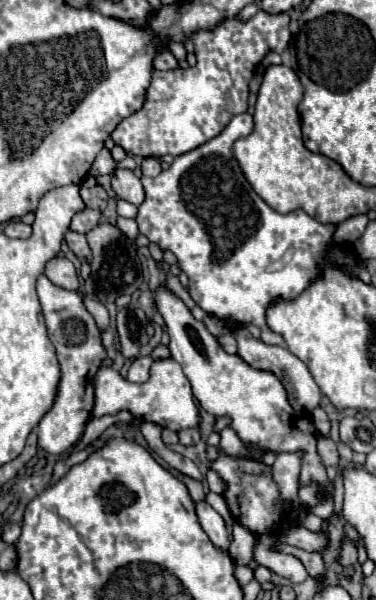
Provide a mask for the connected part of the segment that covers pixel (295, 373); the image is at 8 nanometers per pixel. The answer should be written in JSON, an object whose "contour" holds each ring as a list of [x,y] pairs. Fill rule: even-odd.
{"contour":[[[235,329],[235,331],[233,331],[233,337],[237,339],[237,355],[239,355],[245,363],[249,363],[249,365],[255,367],[255,369],[269,371],[269,373],[273,373],[273,375],[279,377],[279,381],[283,383],[283,387],[285,387],[285,391],[287,391],[287,395],[289,395],[289,403],[291,403],[295,409],[301,409],[301,411],[305,411],[305,413],[311,413],[313,409],[319,407],[319,403],[321,403],[321,391],[319,391],[315,379],[311,377],[307,365],[305,365],[299,357],[295,357],[293,353],[289,353],[285,347],[265,345],[263,341],[253,339],[247,329]]]}

